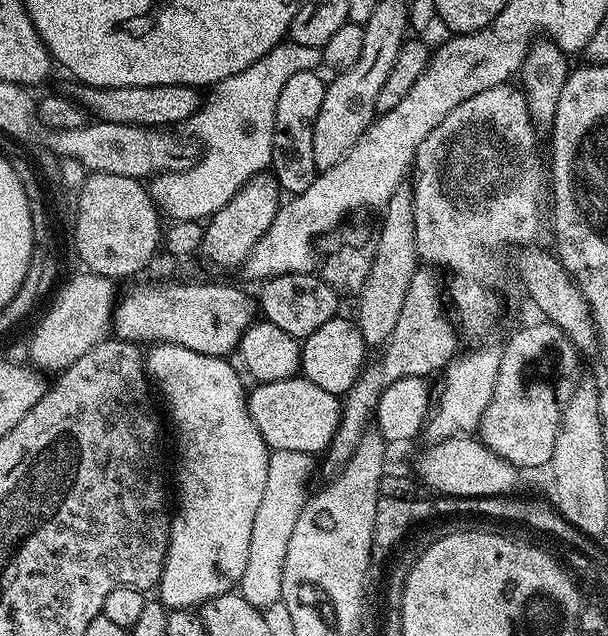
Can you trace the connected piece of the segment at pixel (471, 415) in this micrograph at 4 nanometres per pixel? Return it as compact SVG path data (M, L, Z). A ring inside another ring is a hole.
M475 348L472 352L465 352L452 360L442 373L443 389L440 392L438 389L433 411L425 425L425 436L431 442L449 441L452 437L474 433L483 420L483 412L491 402L491 395L498 382L500 349Z

